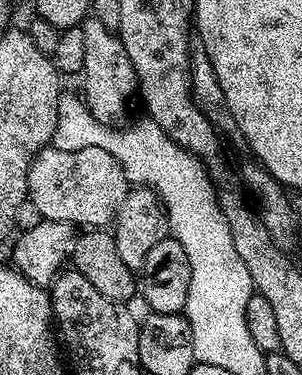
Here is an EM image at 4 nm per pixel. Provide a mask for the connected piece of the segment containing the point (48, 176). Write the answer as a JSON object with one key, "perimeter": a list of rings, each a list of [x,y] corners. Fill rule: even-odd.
{"perimeter":[[[87,145],[78,151],[62,151],[55,147],[45,147],[32,158],[28,168],[27,198],[38,207],[43,219],[64,222],[73,227],[104,227],[115,218],[120,204],[128,194],[130,183],[124,178],[122,167],[116,157],[102,147]]]}

